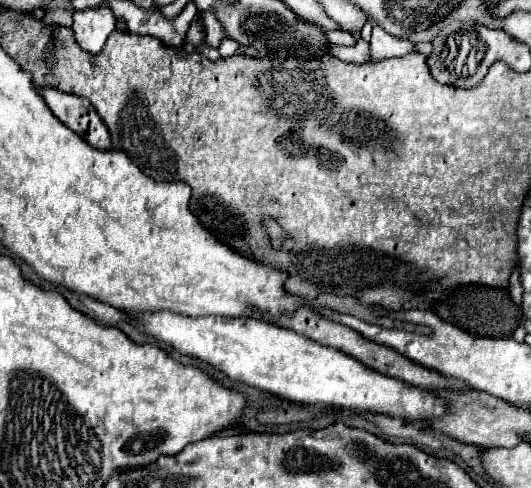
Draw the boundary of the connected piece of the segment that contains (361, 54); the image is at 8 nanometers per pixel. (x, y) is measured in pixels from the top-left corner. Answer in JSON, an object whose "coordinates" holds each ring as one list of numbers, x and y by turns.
{"coordinates":[[358,39,354,45,350,47,344,47,344,45,334,45,330,43,330,49,334,51,334,55,342,61,354,61,354,63,364,63,364,61,370,61,368,59,368,41,364,39]]}

